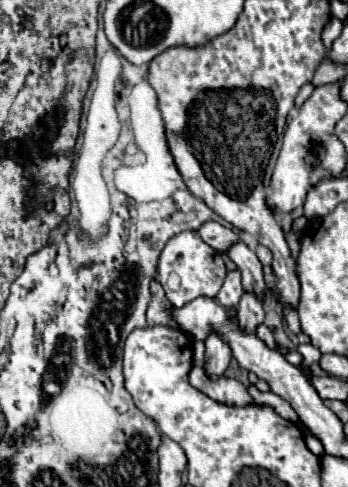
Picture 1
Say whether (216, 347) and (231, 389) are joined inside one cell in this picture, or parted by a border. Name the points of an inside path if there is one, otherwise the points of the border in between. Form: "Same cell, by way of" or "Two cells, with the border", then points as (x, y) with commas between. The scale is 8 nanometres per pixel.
Two cells, with the border (204, 368), (207, 371), (207, 374), (211, 376), (212, 379), (219, 379), (221, 376), (224, 375)

